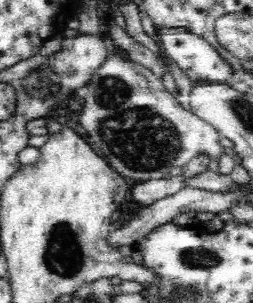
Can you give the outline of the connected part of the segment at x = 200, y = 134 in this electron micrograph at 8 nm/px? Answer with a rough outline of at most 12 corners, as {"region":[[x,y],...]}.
{"region":[[107,54],[79,113],[123,178],[225,155],[159,76]]}

